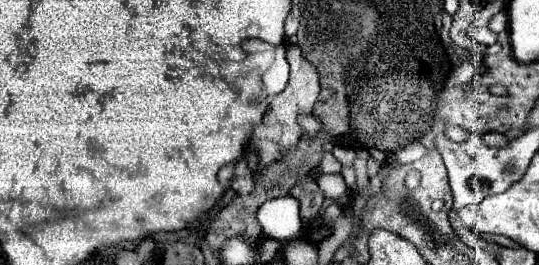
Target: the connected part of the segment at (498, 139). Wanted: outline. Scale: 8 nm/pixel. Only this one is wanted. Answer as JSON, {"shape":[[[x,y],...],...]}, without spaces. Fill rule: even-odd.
{"shape":[[[489,129],[489,131],[483,135],[483,141],[485,141],[487,145],[491,145],[491,147],[507,147],[507,145],[511,143],[511,139],[509,139],[507,135],[503,135],[503,133],[495,131],[495,129]]]}

